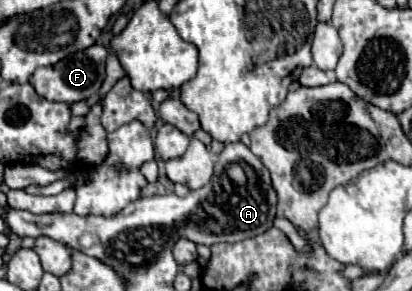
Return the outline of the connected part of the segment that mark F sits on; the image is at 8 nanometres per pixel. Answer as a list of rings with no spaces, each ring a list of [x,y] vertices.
[[[92,45],[80,53],[74,53],[66,59],[62,59],[56,65],[50,67],[38,67],[34,71],[34,75],[30,77],[32,87],[36,89],[38,95],[42,95],[48,101],[64,101],[64,103],[76,103],[76,101],[84,101],[90,95],[98,93],[104,77],[106,77],[106,47],[102,45]]]

